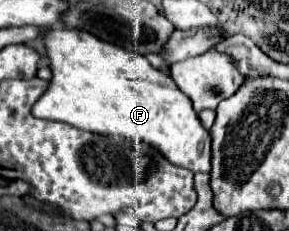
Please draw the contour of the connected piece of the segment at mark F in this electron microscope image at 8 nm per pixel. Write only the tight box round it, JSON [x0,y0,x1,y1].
[32,25,210,173]

